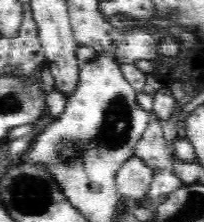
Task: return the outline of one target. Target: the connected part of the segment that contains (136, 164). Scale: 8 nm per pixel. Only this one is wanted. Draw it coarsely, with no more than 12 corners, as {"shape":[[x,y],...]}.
{"shape":[[133,154],[116,170],[114,186],[143,203],[154,169]]}

